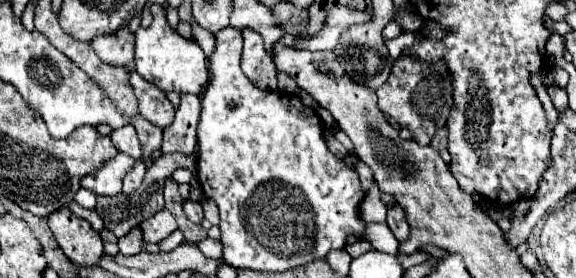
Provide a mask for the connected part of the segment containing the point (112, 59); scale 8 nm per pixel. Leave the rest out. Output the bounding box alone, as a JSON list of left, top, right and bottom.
[92,24,134,66]

